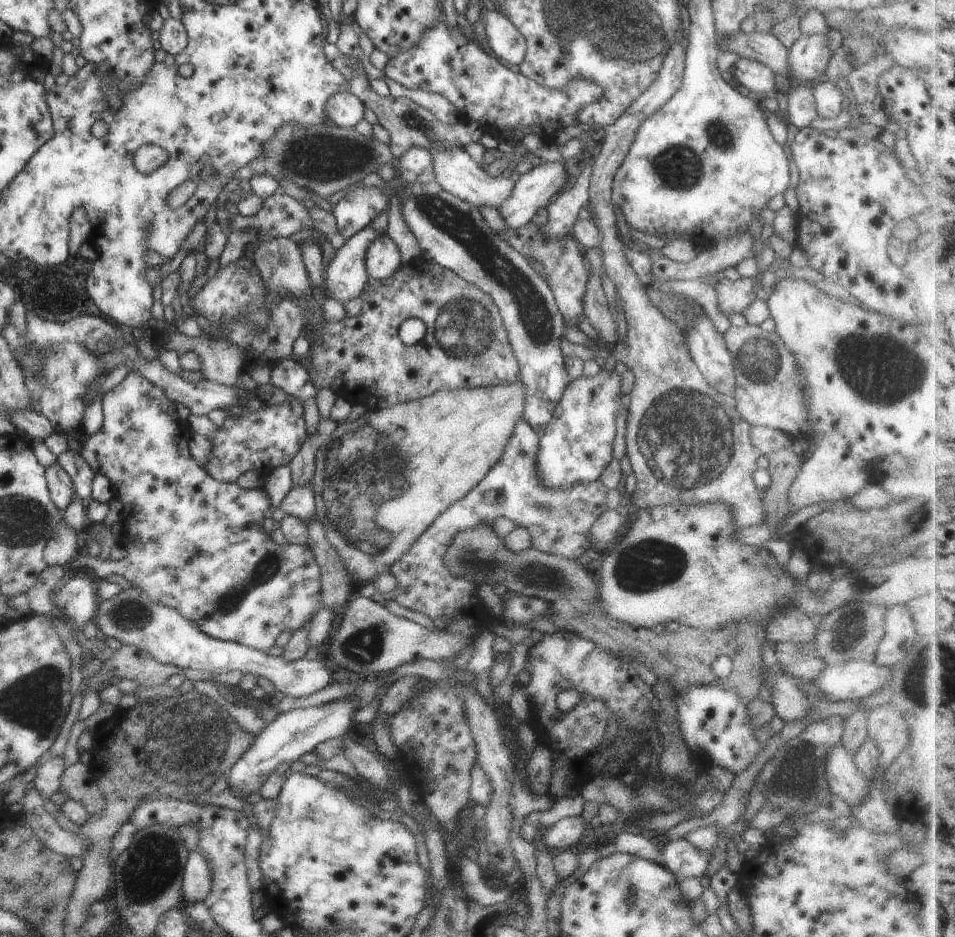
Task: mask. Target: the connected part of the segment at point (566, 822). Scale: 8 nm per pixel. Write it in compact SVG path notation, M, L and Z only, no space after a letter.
M581 815L564 817L546 828L545 836L542 839L548 849L568 849L580 842L583 835L586 834L585 824L586 821Z

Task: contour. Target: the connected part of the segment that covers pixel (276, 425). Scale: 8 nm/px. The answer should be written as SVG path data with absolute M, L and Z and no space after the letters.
M301 395L290 396L282 404L266 406L260 410L245 410L242 416L229 417L221 427L214 428L206 438L212 444L212 456L204 468L216 480L231 483L248 470L259 474L262 468L290 464L306 442L308 435L304 419L304 400Z

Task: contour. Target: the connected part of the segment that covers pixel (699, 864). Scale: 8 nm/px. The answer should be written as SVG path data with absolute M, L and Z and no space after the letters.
M684 837L666 842L660 852L660 864L670 870L677 880L704 876L711 854L702 852Z

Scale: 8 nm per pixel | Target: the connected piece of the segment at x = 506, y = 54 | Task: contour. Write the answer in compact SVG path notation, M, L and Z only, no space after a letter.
M492 9L490 10L480 10L480 16L478 16L478 20L479 18L482 17L482 24L484 24L485 27L485 34L486 34L486 38L487 38L487 42L488 42L488 50L491 52L492 55L494 55L500 62L508 64L508 65L521 65L521 63L524 61L525 58L525 53L526 53L526 39L523 37L523 32L521 31L521 28L517 28L516 26L514 26L514 24L512 24L512 22L509 22L505 19L502 19L499 17L499 15L495 12L492 11Z

